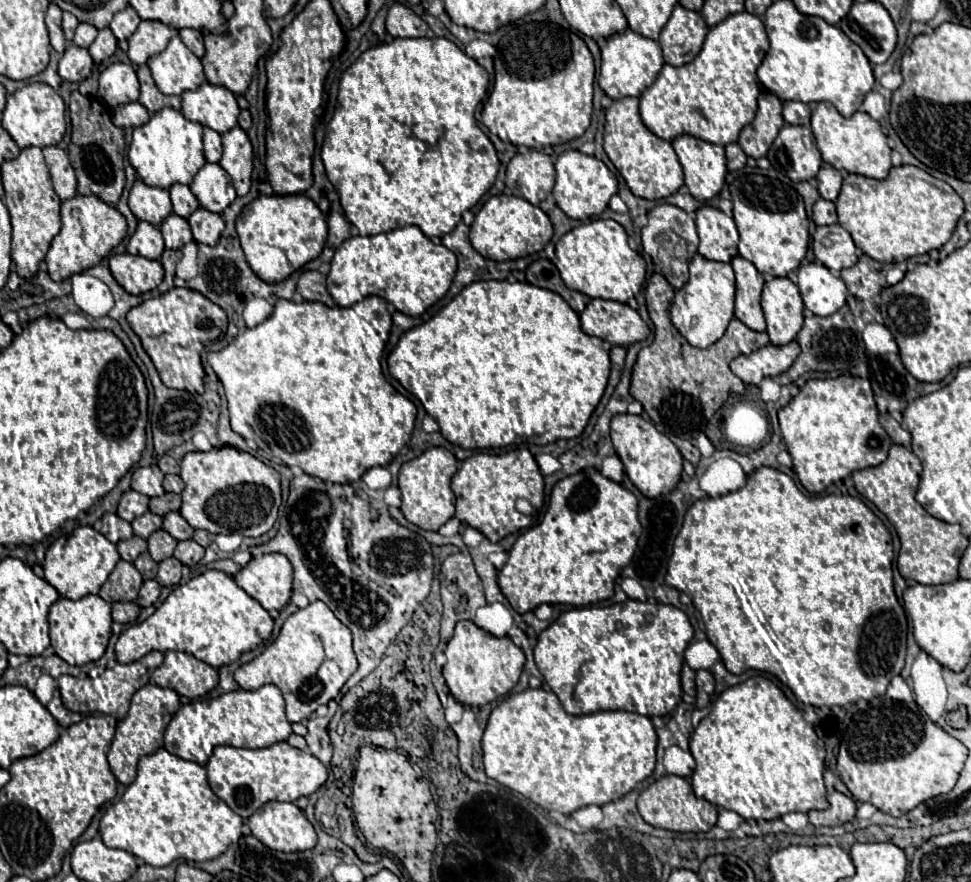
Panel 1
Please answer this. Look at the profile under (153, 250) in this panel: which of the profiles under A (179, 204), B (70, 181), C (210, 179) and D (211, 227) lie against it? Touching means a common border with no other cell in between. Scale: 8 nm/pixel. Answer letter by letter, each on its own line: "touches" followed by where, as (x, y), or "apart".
A: apart
B: apart
C: apart
D: apart

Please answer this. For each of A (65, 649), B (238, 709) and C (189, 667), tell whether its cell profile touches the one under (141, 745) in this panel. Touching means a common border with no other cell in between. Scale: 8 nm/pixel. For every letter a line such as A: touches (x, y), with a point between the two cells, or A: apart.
A: apart
B: touches (167, 725)
C: touches (165, 687)

